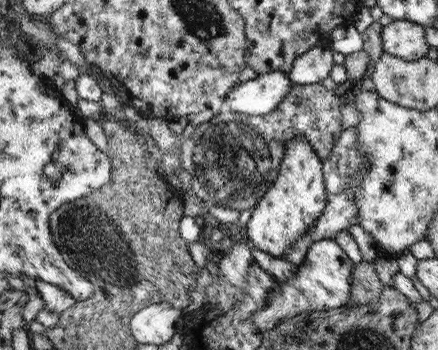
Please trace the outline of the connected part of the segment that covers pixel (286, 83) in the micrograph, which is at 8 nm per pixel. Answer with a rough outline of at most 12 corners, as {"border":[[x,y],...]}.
{"border":[[285,71],[235,85],[225,107],[263,116],[279,108],[293,83]]}

